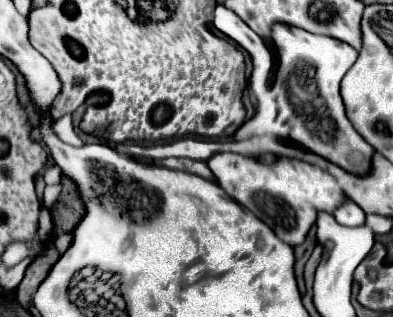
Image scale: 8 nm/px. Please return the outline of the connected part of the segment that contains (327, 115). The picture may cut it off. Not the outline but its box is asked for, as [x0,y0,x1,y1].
[239,23,375,175]

